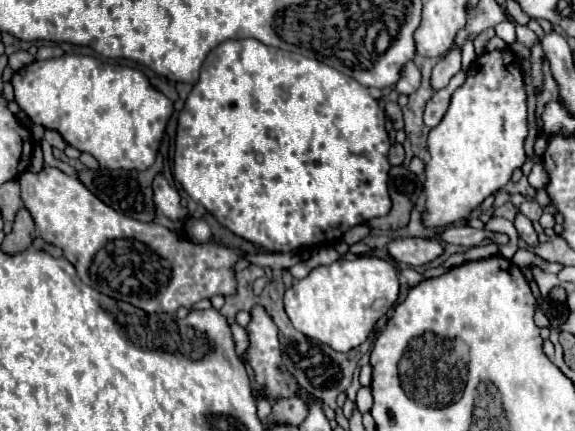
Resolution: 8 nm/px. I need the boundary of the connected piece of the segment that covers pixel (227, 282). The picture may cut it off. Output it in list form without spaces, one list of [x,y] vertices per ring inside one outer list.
[[[45,166],[41,172],[25,172],[19,176],[21,200],[33,222],[37,226],[39,238],[63,250],[65,258],[75,266],[77,276],[91,288],[115,298],[129,302],[145,312],[167,312],[175,314],[177,308],[191,308],[203,298],[215,294],[235,294],[235,274],[233,264],[237,254],[231,248],[215,244],[193,244],[183,236],[167,230],[161,224],[145,224],[133,218],[125,218],[107,204],[103,204],[95,194],[91,194],[79,178],[71,178],[57,168]]]

